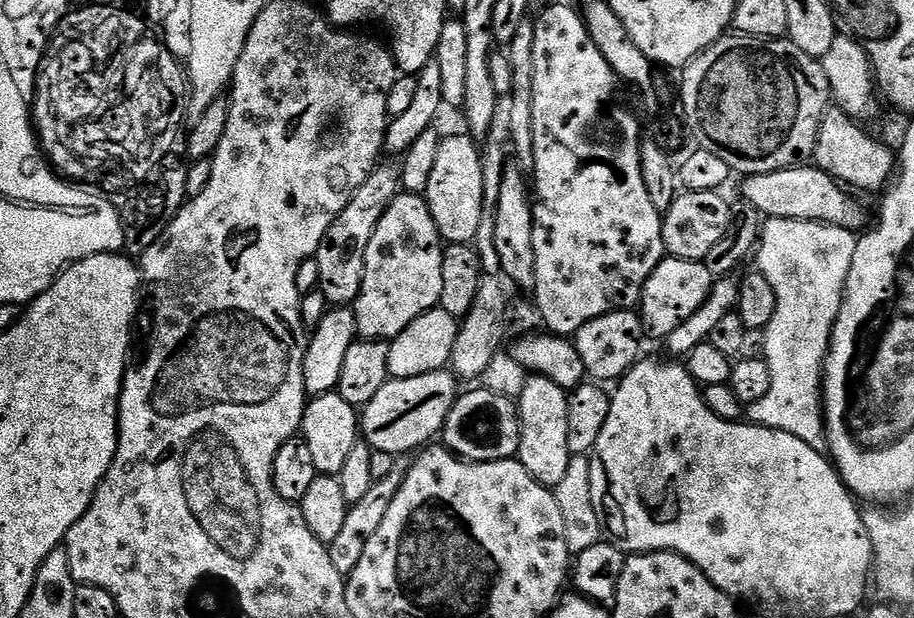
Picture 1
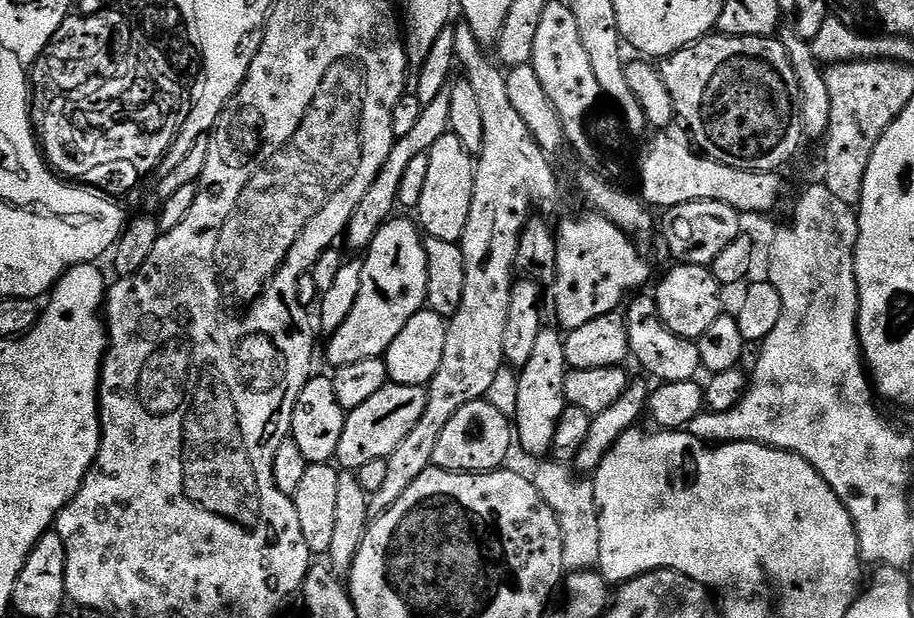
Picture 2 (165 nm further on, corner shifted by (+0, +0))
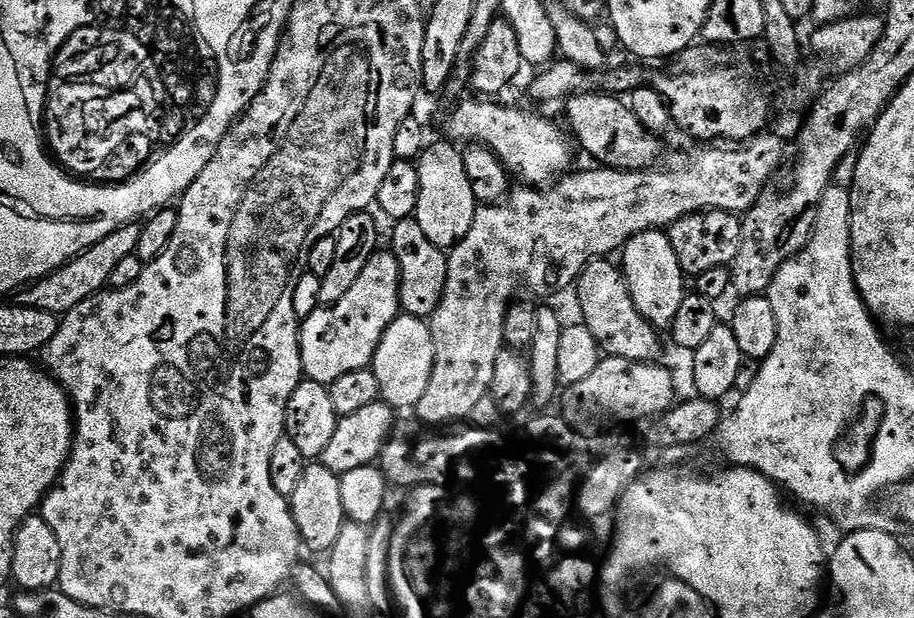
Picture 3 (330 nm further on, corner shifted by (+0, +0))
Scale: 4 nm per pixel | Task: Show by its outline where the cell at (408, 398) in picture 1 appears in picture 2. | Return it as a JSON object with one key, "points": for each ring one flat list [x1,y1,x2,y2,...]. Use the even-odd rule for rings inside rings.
{"points":[[389,383,374,398,362,402,354,411,344,417,342,438,338,441,335,463,344,470,355,470,366,466,366,462,387,460,389,454,398,450,398,442,414,430,418,418,426,411,428,389,424,386,406,386]]}

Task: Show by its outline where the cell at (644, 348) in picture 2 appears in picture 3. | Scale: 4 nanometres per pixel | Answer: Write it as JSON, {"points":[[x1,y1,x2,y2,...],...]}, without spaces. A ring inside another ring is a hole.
{"points":[[608,258,592,260,585,266,584,273,574,285,574,293,576,292,577,298,580,299,580,312,584,315,581,316,582,323,588,327,590,334,594,334,594,338,604,356,617,356,643,364,659,361,661,359,661,333,650,322,646,322,646,318,642,318,642,314,638,314,638,306,634,306,634,298,630,298,630,290,628,289,628,283,624,280,623,271,617,265,615,268,611,264,612,262]]}

